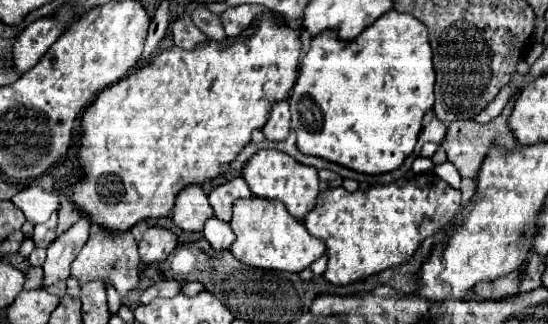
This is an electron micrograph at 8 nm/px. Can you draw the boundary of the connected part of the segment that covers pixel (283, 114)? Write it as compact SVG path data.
M284 100L284 102L272 104L270 118L264 124L264 128L262 128L264 138L270 140L270 142L280 142L280 140L286 140L288 130L290 130L290 110L288 110L288 102Z

